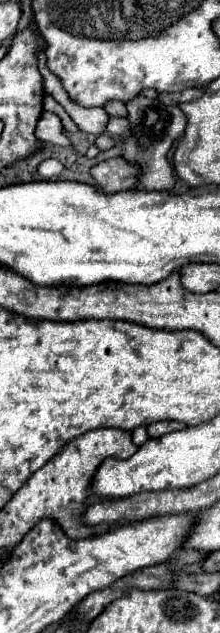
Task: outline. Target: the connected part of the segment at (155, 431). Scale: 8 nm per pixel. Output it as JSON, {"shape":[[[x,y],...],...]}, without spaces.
{"shape":[[[153,422],[153,424],[149,424],[147,426],[147,434],[149,434],[149,438],[159,438],[159,436],[163,436],[163,434],[169,434],[169,432],[173,432],[173,430],[181,430],[185,424],[181,424],[181,422]]]}

